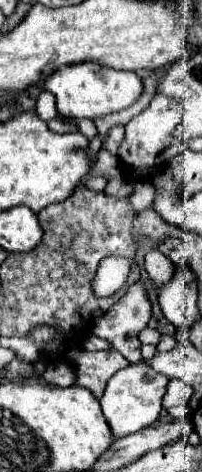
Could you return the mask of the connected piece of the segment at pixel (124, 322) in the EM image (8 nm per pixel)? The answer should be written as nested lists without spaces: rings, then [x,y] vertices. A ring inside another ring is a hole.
[[[138,279],[130,285],[128,293],[108,311],[108,315],[94,321],[92,333],[104,337],[112,347],[122,353],[130,363],[142,361],[138,333],[146,329],[152,315],[152,305],[144,283]]]

